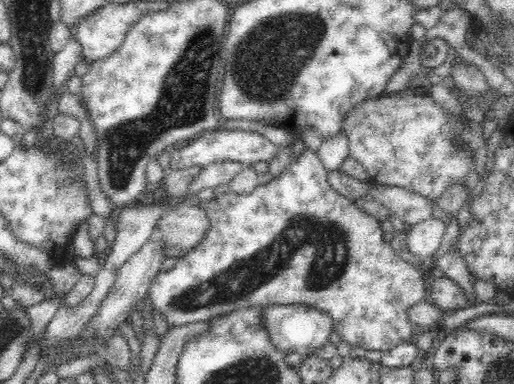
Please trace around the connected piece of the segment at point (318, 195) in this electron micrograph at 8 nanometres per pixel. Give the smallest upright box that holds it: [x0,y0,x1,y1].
[140,149,428,352]

